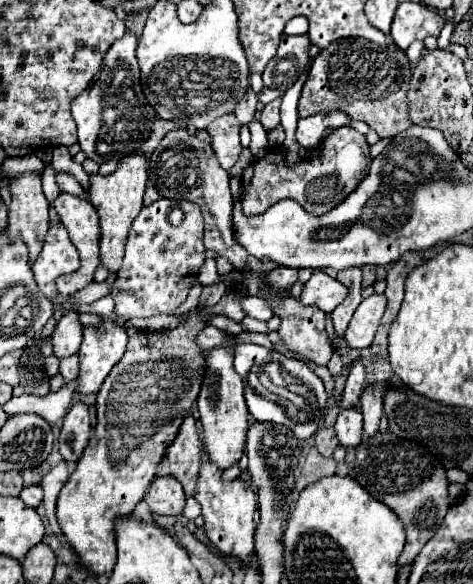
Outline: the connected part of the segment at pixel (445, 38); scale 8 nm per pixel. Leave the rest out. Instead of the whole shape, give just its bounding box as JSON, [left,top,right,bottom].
[438,21,456,49]

